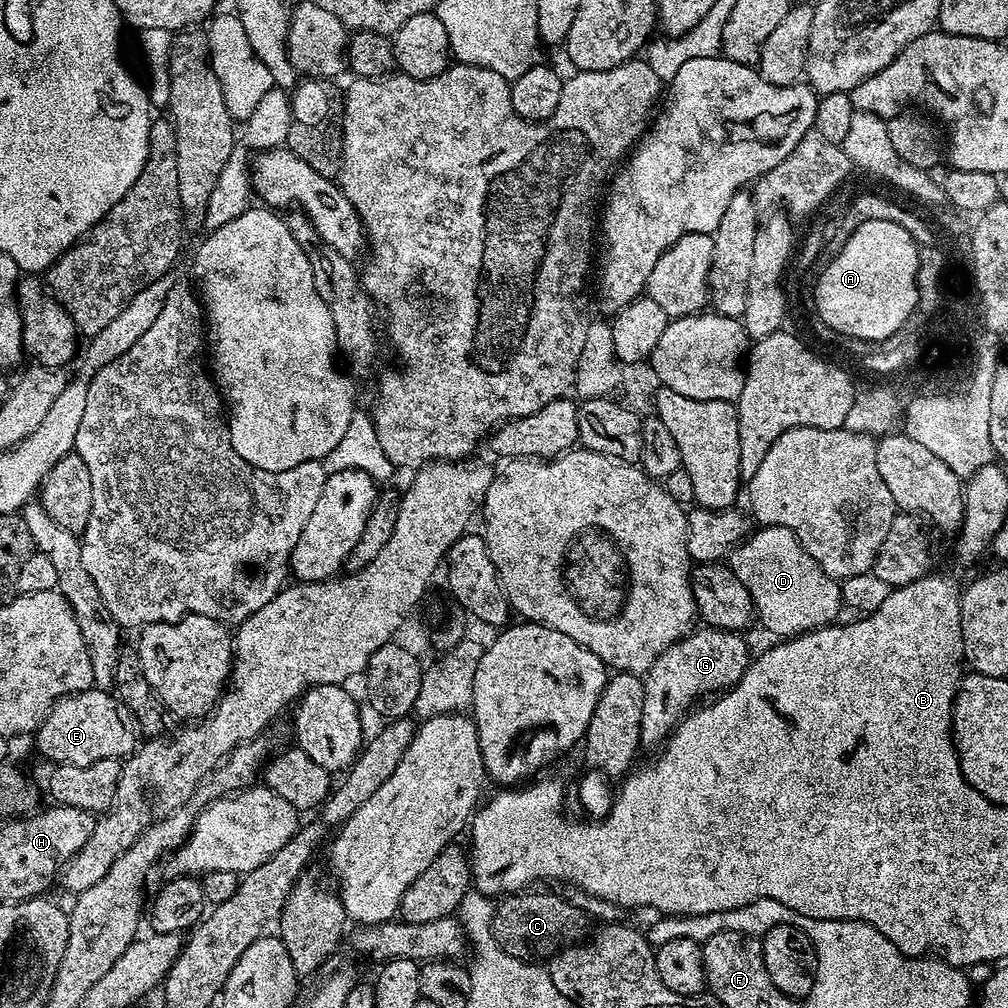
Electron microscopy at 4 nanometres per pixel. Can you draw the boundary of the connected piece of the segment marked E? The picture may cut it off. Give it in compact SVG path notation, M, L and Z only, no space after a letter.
M89 686L84 692L64 696L34 733L36 748L53 765L86 767L99 759L127 758L138 747L138 729L131 712L111 691Z

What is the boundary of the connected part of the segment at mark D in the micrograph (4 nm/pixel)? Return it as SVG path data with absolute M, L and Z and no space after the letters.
M760 526L726 557L726 563L742 586L750 590L755 619L776 638L791 638L813 628L825 628L842 612L840 581L835 580L786 530L786 526Z

